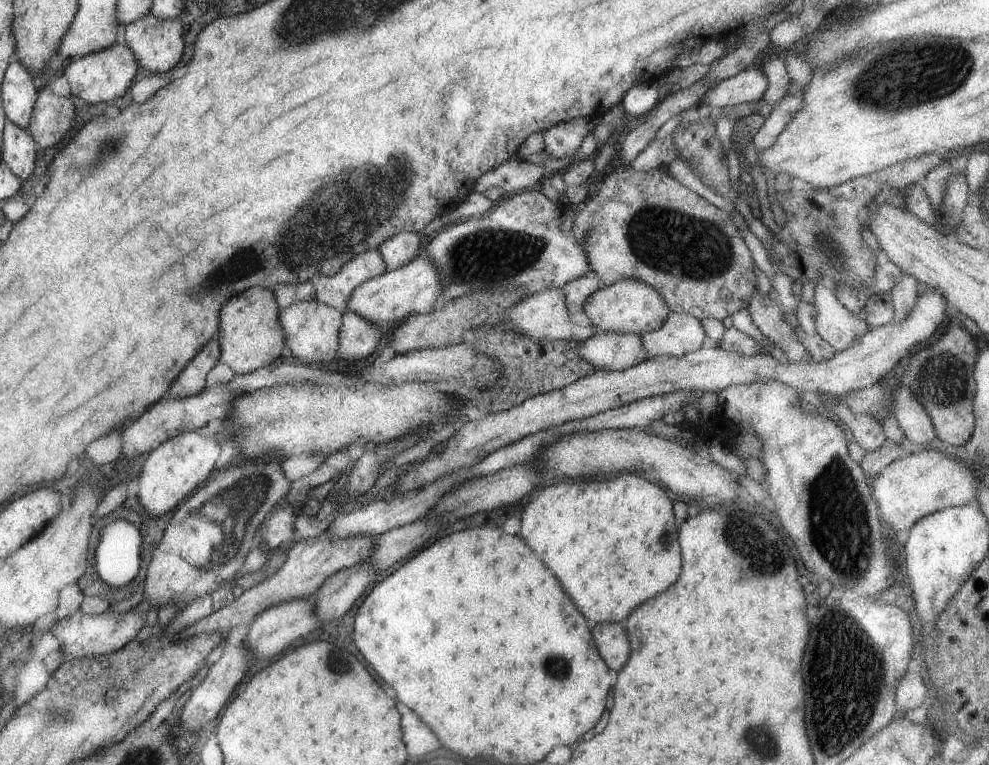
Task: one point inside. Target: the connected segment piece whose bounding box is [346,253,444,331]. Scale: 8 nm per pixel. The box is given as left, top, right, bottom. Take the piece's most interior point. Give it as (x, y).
(416, 287)

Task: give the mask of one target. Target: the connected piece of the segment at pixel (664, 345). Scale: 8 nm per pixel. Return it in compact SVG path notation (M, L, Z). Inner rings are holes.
M670 312L661 328L642 335L642 347L651 359L660 356L682 357L697 352L705 336L698 318L692 314Z

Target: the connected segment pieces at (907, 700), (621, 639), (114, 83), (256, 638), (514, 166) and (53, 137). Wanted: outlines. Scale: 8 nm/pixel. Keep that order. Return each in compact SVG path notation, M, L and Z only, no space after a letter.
M906 670L902 680L898 682L895 696L896 707L903 712L925 706L930 699L924 680L918 674L909 673L909 670Z
M602 622L591 630L598 656L617 673L628 663L631 645L622 623Z
M114 44L111 48L98 53L93 53L72 62L66 70L62 70L66 81L71 84L73 95L81 97L88 103L112 102L116 98L122 98L131 88L133 81L137 79L139 65L132 50L122 44Z
M294 598L294 600L288 600L288 602L282 602L282 604L276 604L270 606L267 610L264 610L258 617L253 620L248 634L244 636L244 646L248 650L254 652L254 658L252 663L256 662L259 658L274 658L282 654L282 651L294 642L298 637L306 636L314 628L320 626L320 620L314 616L314 599L310 598Z
M514 156L508 158L500 167L488 170L484 176L478 178L475 191L483 193L492 186L498 186L510 196L518 190L526 191L538 187L544 180L544 174L542 166L530 164Z
M48 90L39 92L28 128L38 148L45 150L60 144L66 133L72 130L74 106L71 99L54 96Z

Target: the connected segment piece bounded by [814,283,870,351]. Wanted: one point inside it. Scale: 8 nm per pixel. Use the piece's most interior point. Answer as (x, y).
(835, 324)

